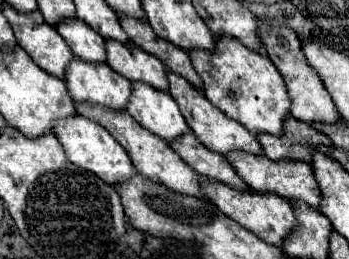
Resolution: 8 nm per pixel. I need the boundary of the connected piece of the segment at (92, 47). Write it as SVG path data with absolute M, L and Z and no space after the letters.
M75 16L75 20L63 20L59 24L57 32L65 38L71 52L77 58L83 58L87 62L105 62L105 40L97 32L91 32L83 20Z

